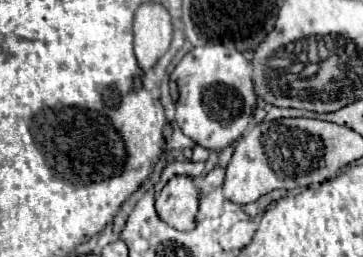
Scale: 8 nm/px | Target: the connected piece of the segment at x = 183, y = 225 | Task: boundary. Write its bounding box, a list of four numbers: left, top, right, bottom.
[155,176,199,232]

